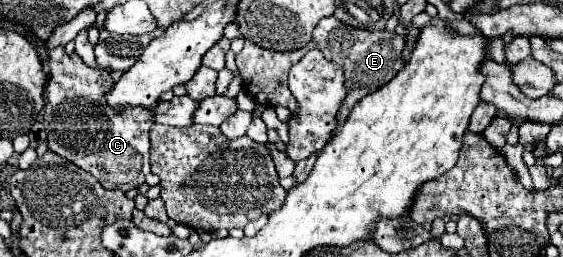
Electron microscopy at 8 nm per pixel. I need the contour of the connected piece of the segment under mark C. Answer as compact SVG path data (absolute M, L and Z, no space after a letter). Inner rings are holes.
M57 47L49 51L49 85L47 85L47 95L49 101L45 105L45 131L47 131L47 141L49 149L75 165L79 165L83 171L89 171L105 189L119 189L119 191L129 191L145 183L145 177L149 175L149 129L151 129L151 111L149 109L129 109L129 113L121 113L123 117L117 117L109 105L105 105L103 93L113 85L113 79L109 71L95 69L83 63L83 59L77 53L67 55L63 47Z

